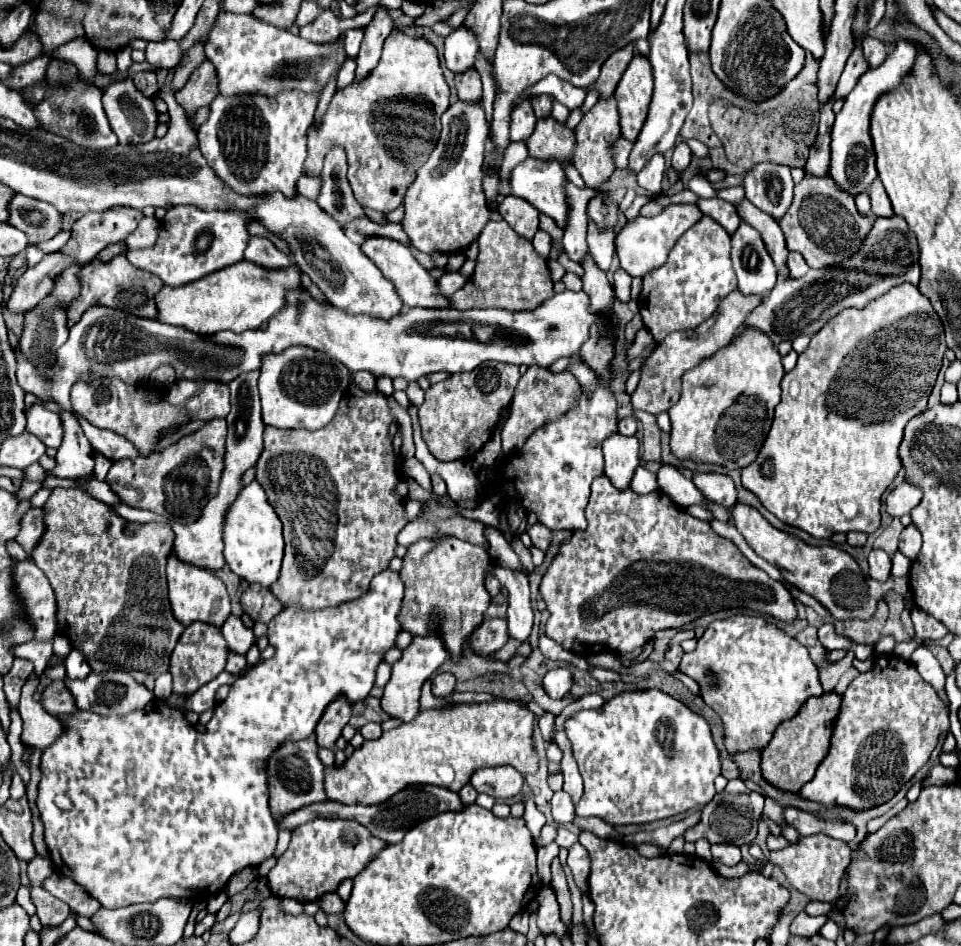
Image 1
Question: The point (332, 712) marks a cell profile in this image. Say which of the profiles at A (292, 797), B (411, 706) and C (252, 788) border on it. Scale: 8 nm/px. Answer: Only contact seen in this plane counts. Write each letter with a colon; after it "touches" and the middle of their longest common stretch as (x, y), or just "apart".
A: touches (316, 741)
B: apart
C: touches (328, 705)

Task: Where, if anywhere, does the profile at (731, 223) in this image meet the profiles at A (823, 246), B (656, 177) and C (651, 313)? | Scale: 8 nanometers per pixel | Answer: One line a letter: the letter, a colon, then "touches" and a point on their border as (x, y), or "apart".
A: apart
B: apart
C: touches (717, 221)

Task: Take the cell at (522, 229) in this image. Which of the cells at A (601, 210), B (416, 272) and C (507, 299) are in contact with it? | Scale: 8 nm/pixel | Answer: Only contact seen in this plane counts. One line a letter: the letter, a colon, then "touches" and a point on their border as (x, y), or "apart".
A: apart
B: apart
C: touches (514, 230)

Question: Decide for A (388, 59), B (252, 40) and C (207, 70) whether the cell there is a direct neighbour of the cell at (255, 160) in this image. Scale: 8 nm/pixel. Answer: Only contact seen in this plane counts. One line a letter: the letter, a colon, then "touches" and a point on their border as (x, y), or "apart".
A: touches (307, 150)
B: touches (270, 95)
C: touches (212, 100)

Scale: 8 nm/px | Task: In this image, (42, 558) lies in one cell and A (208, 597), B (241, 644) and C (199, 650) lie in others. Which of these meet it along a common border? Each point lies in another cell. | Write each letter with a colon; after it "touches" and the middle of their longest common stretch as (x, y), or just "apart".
A: touches (167, 593)
B: apart
C: touches (174, 647)

